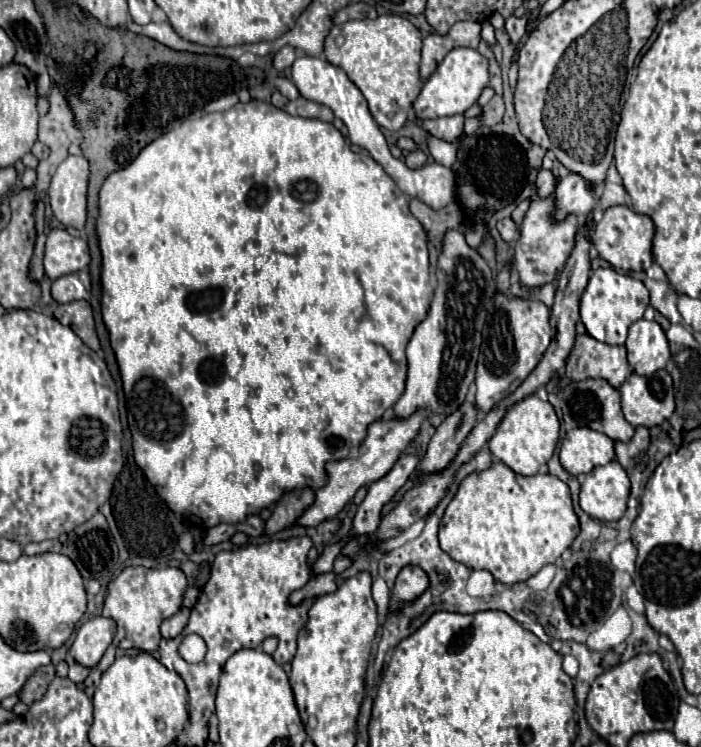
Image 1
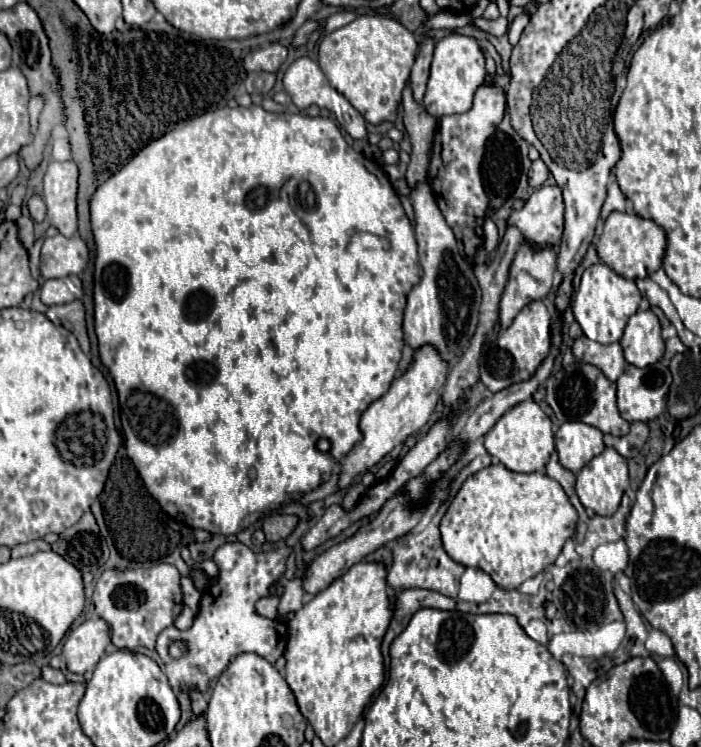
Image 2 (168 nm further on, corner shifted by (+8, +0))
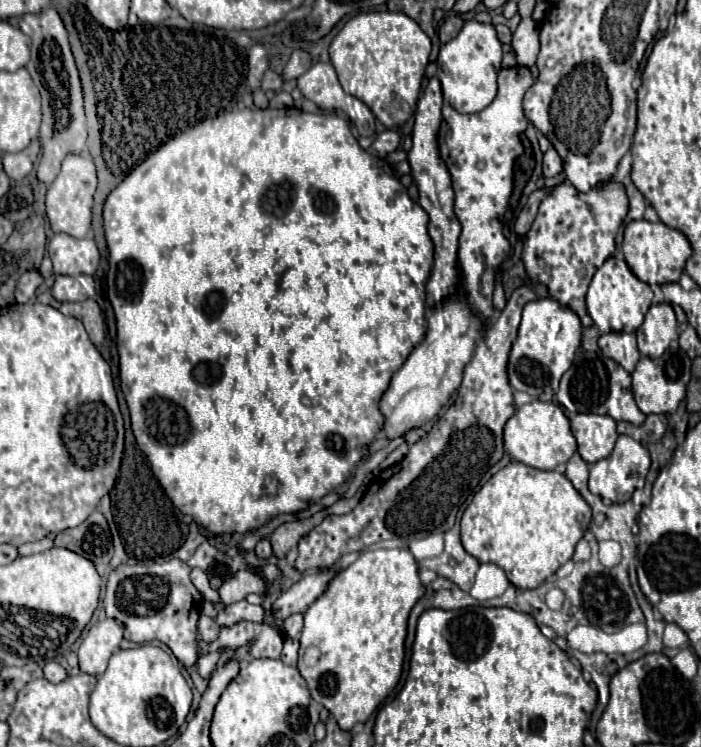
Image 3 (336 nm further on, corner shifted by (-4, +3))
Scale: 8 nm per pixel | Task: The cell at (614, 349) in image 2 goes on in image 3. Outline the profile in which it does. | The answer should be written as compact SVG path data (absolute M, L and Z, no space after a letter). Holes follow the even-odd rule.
M612 332L598 338L598 346L606 358L618 362L626 372L632 372L636 362L640 360L640 352L636 348L636 336L624 332Z

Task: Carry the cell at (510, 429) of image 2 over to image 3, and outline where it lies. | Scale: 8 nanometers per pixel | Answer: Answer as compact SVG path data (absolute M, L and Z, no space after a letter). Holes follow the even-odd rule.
M534 400L514 412L514 416L504 426L504 450L518 462L538 468L554 470L558 464L568 462L576 452L576 440L570 432L570 422L556 402Z

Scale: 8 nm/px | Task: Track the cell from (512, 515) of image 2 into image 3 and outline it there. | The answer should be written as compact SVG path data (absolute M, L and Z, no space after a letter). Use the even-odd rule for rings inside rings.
M510 462L474 494L460 522L460 538L464 550L478 562L492 562L500 566L516 588L530 590L544 584L546 578L554 576L554 572L572 558L576 542L590 526L590 518L590 506L564 474L554 470L536 470L522 462Z

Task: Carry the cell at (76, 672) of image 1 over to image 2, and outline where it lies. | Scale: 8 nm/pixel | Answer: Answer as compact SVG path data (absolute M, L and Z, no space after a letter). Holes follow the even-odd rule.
M42 667L42 679L48 681L48 683L54 683L54 685L60 685L60 683L66 683L62 671L58 669L52 669L52 667Z

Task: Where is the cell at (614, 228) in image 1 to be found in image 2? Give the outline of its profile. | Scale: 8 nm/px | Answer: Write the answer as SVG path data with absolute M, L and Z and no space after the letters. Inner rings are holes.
M614 211L604 223L604 231L596 245L596 251L602 263L606 263L624 279L644 279L662 267L662 259L666 253L666 233L650 219Z

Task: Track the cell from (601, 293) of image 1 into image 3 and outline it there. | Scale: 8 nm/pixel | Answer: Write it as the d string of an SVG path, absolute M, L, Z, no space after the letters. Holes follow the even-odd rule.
M608 258L594 274L588 294L586 294L586 308L590 318L594 320L596 328L602 334L608 332L636 332L636 328L644 322L644 316L652 304L652 290L648 284L640 282L628 264L620 258Z

